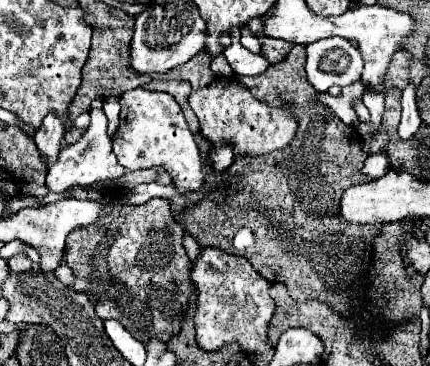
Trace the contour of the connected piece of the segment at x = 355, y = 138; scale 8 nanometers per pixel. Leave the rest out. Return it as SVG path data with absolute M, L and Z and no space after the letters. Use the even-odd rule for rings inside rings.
M294 45L282 63L270 65L262 75L256 77L234 75L238 83L250 87L250 91L254 91L254 97L266 99L270 107L274 107L278 99L294 107L294 115L298 115L296 139L290 143L290 147L284 147L282 151L272 151L270 155L236 157L236 161L222 175L222 181L216 185L216 187L230 187L232 191L230 199L218 205L212 203L212 199L206 195L206 199L202 199L202 203L198 203L196 207L184 209L182 213L184 227L192 233L192 237L198 241L200 247L220 247L226 253L246 257L266 281L284 283L292 299L296 301L322 299L338 317L358 319L364 313L364 305L368 305L368 297L364 295L364 291L368 291L370 287L368 265L372 263L372 241L382 227L342 223L338 219L338 211L340 211L342 191L346 191L346 187L354 187L370 179L362 173L368 153L362 151L362 137L356 127L344 125L332 109L314 103L316 91L306 81L304 63L306 63L304 45ZM242 227L248 227L252 231L254 245L244 251L238 251L232 239L236 231Z

